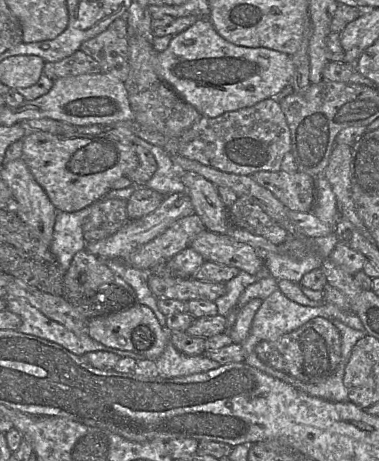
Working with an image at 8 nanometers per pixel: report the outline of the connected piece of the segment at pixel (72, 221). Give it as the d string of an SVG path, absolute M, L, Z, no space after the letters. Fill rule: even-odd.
M90 206L76 212L56 213L50 250L64 272L68 270L74 255L85 249L83 226L90 213Z

